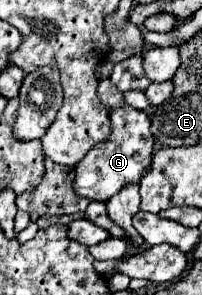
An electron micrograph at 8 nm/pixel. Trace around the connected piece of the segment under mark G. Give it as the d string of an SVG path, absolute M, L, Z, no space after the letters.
M121 104L111 110L113 134L107 142L99 142L77 166L75 166L75 192L87 200L107 202L121 188L137 184L151 168L155 140L151 134L151 120L143 110L129 104Z

